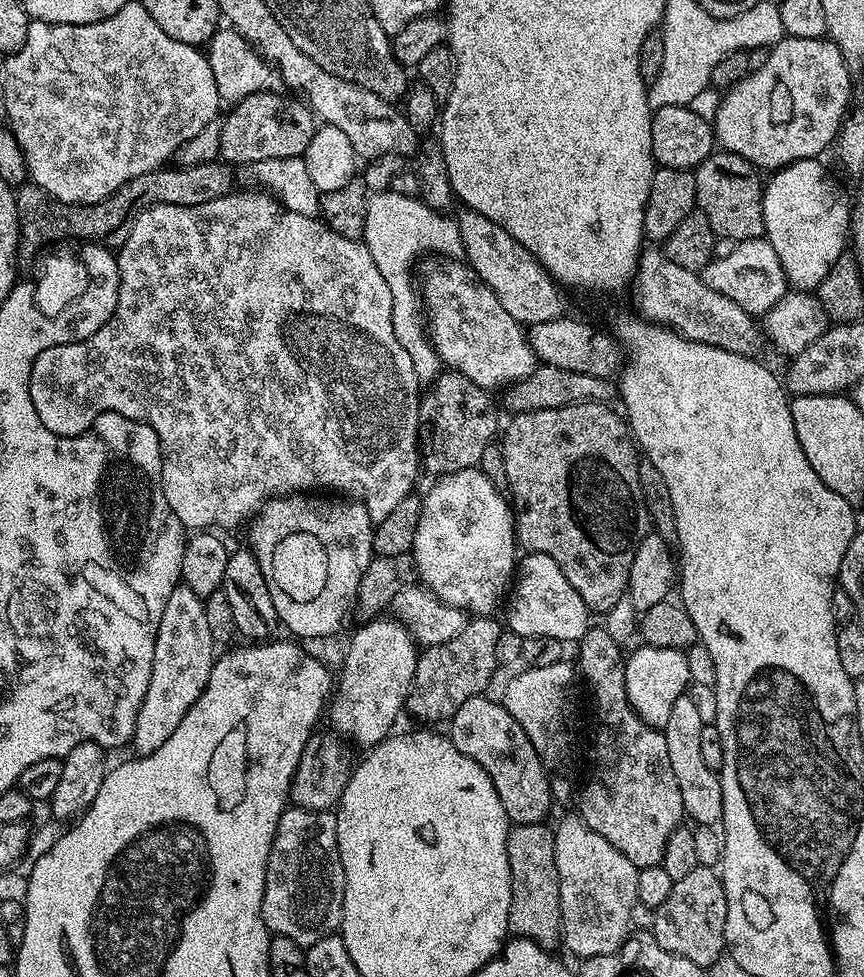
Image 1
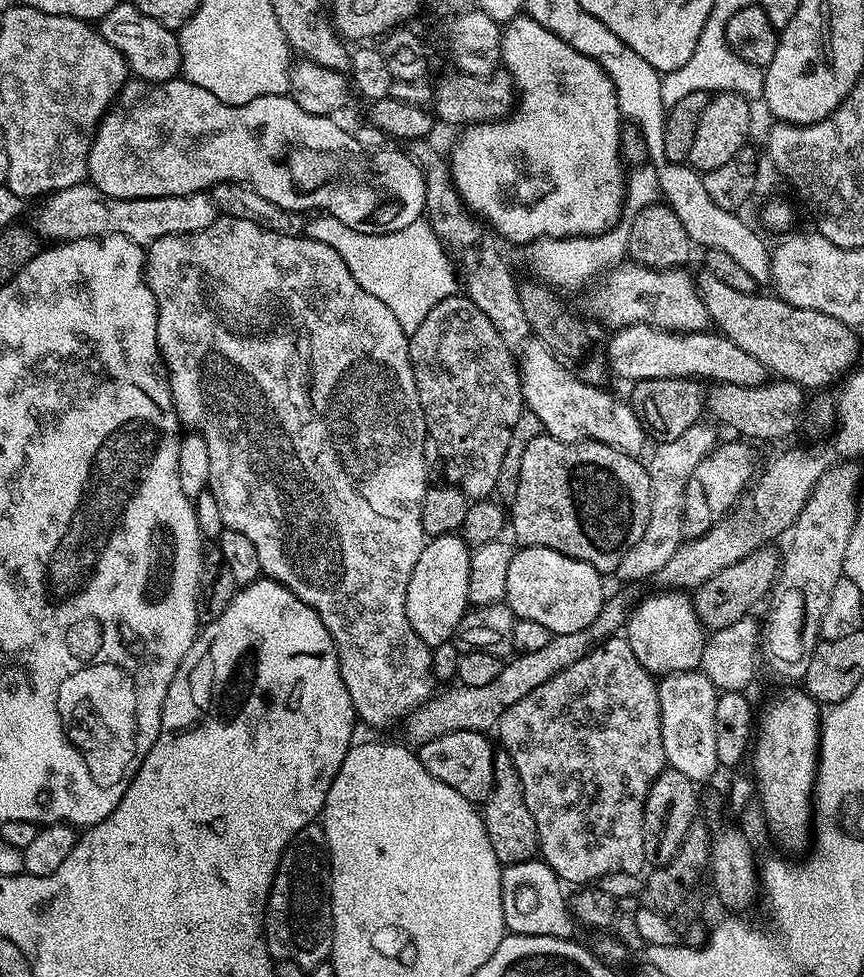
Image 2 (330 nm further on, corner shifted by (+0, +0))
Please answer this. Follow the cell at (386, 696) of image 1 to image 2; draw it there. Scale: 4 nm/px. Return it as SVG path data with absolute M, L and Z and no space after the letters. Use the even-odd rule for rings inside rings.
M460 534L433 536L425 543L422 554L418 554L414 574L410 574L410 582L406 586L406 618L410 618L410 626L414 626L414 634L418 634L418 638L422 638L422 642L426 642L433 650L439 644L449 643L455 637L462 618L470 610L468 583L470 582L471 557L470 545Z

